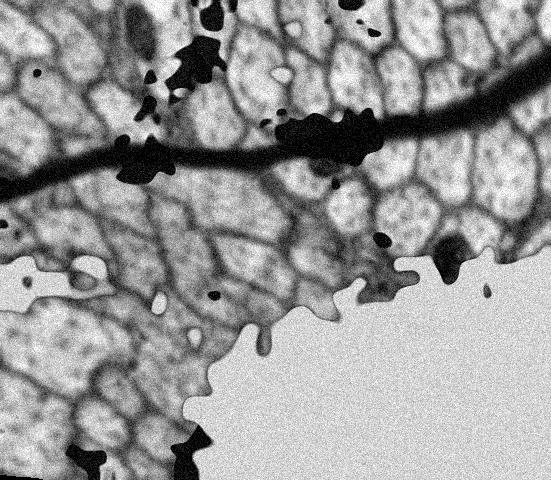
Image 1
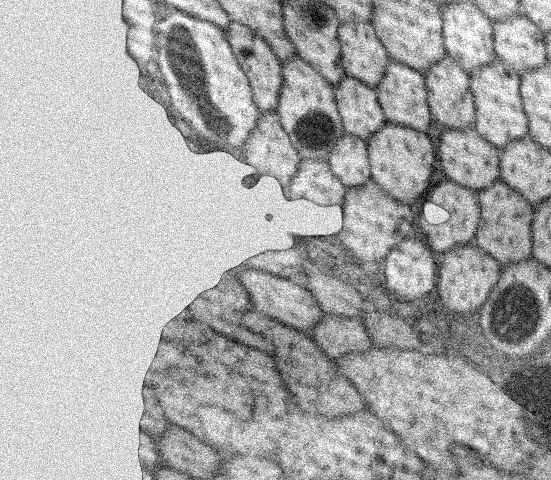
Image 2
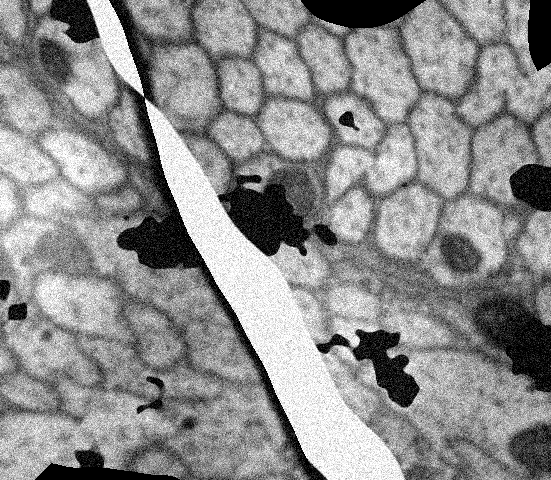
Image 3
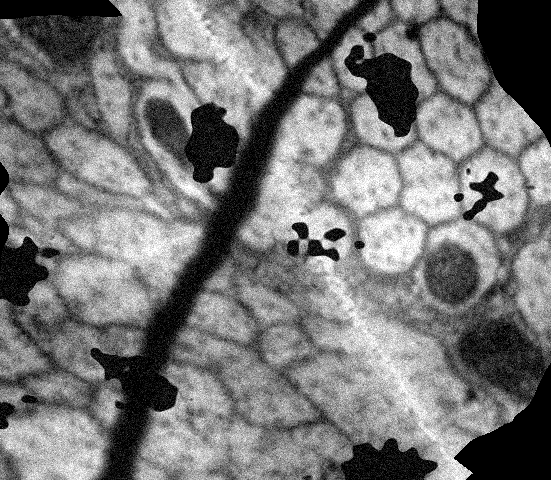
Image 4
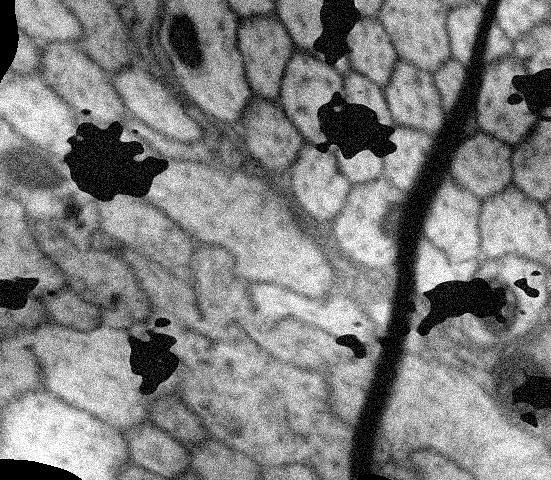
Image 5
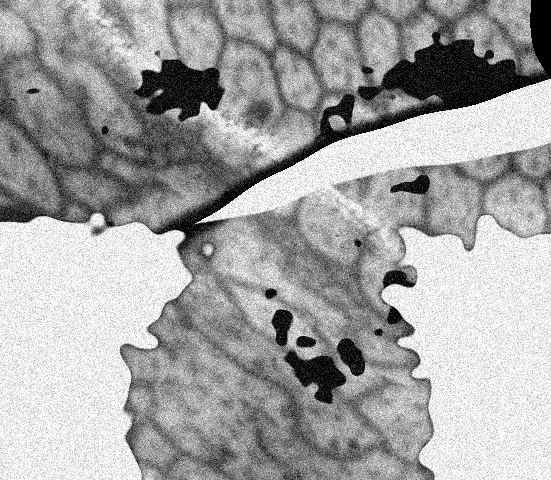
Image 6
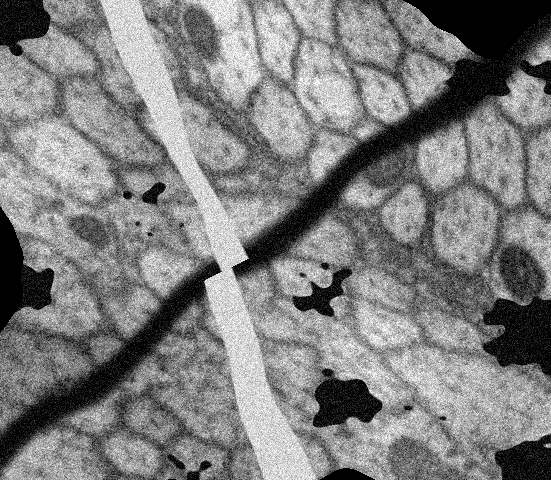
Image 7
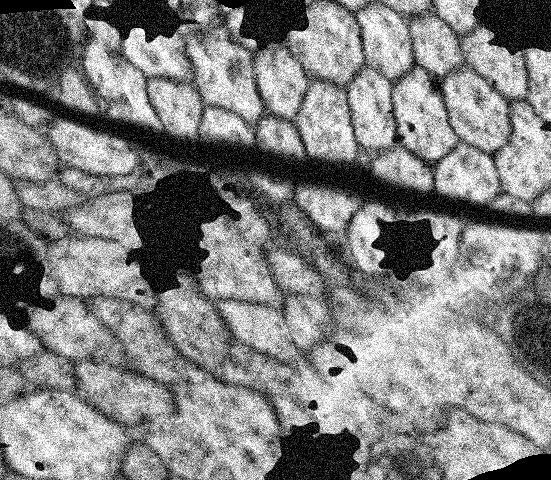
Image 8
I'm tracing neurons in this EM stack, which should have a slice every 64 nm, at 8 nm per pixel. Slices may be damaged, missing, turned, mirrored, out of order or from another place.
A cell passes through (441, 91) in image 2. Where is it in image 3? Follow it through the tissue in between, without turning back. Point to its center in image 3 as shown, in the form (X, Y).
(324, 51)

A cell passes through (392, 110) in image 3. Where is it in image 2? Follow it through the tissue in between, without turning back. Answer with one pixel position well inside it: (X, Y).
(502, 119)

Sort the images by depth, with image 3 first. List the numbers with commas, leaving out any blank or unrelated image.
3, 7, 1, 5, 6, 8, 4, 2

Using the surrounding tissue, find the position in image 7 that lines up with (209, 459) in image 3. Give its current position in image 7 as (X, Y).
(213, 426)

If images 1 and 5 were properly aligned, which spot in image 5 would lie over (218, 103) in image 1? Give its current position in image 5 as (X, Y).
(269, 115)

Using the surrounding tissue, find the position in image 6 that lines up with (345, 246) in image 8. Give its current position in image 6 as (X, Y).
(357, 288)

